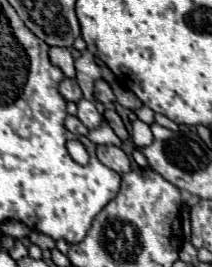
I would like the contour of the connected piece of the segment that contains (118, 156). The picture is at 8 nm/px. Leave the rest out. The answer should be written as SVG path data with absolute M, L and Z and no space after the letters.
M98 145L98 147L96 147L96 155L100 157L100 161L102 161L106 167L114 169L116 173L128 173L128 171L132 169L128 155L126 155L122 149L118 149L118 147Z

